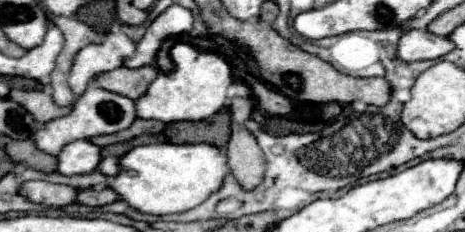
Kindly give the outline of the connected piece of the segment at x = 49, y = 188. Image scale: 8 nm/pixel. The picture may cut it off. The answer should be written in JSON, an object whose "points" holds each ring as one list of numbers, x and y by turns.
{"points":[[28,181,20,187,22,195,26,195,34,203,42,203,48,207,66,207,76,201,78,191,68,185,54,185,48,181]]}

